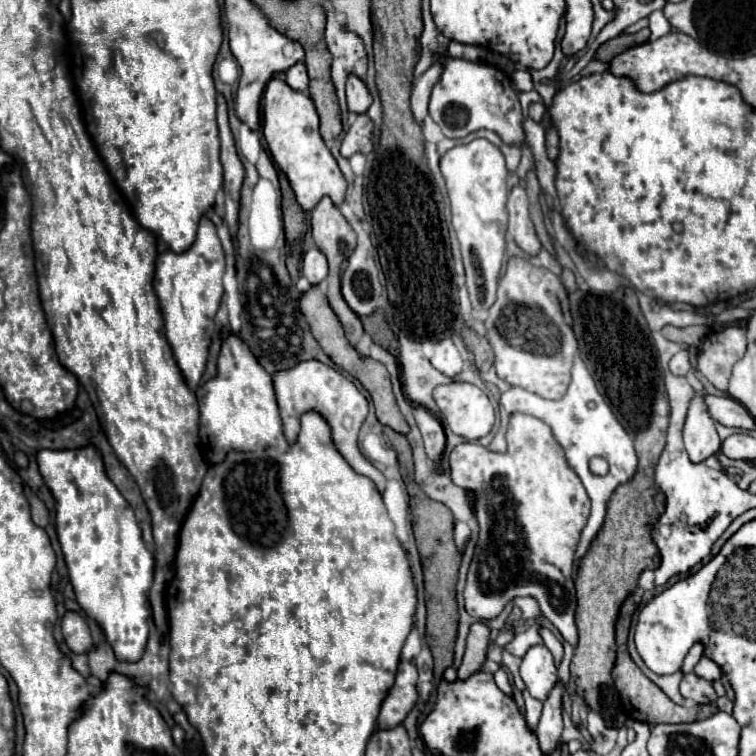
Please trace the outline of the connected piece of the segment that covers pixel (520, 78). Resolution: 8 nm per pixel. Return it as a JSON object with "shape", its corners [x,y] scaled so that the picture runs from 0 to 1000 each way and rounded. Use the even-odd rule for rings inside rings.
{"shape":[[[694,91],[681,94],[679,102],[676,102],[676,112],[679,112],[679,118],[681,118],[684,123],[702,120],[702,118],[705,118],[705,110],[702,110],[702,99],[700,99],[700,94],[694,94]]]}

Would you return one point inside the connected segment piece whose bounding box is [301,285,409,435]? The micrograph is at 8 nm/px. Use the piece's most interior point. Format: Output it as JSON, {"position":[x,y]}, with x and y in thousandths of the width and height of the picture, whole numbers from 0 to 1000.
{"position":[430,431]}

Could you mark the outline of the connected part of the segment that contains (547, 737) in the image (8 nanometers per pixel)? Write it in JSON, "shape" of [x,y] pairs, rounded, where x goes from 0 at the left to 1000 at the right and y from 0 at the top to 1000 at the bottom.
{"shape":[[[737,903],[737,909],[729,914],[726,925],[718,930],[718,946],[708,964],[713,988],[721,999],[729,999],[737,991],[737,985],[742,983],[742,967],[745,967],[742,935],[745,935],[745,909],[742,909],[742,903]]]}

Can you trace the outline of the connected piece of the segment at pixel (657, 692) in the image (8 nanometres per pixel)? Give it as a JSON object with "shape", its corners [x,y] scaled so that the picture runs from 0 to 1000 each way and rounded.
{"shape":[[[840,779],[837,784],[832,784],[832,790],[827,792],[827,798],[821,800],[821,808],[819,808],[819,819],[816,819],[816,874],[813,874],[813,882],[811,882],[811,901],[813,901],[813,909],[816,914],[829,925],[829,930],[835,933],[837,938],[837,946],[840,951],[845,954],[853,954],[858,959],[869,959],[869,956],[914,956],[914,954],[925,954],[925,951],[935,951],[940,946],[946,946],[951,938],[948,933],[911,933],[911,935],[901,935],[896,930],[890,930],[864,901],[858,901],[848,885],[835,874],[832,864],[829,864],[829,837],[832,837],[832,827],[835,827],[835,816],[843,806],[848,795],[848,779]]]}

